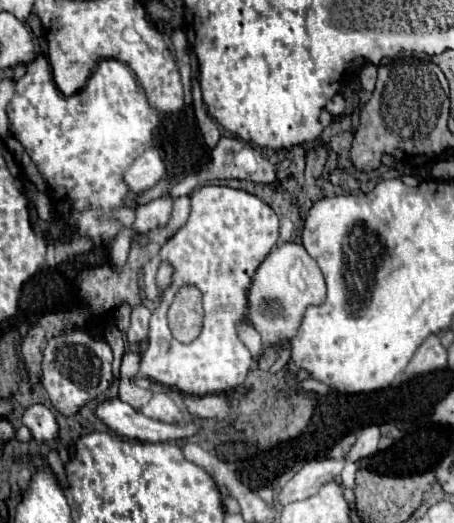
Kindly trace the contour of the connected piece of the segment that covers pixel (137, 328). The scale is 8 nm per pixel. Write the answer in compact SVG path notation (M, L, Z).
M137 304L133 308L133 314L131 314L131 326L127 330L127 336L129 336L129 348L135 348L141 340L147 338L147 330L149 330L149 318L151 318L151 312L145 304Z

